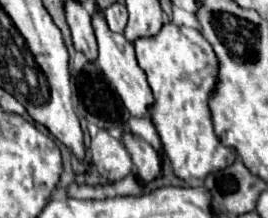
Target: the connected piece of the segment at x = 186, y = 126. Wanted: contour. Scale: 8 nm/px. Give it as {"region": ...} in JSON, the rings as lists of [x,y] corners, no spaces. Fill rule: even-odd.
{"region":[[[167,22],[157,36],[139,38],[135,42],[135,52],[155,100],[149,116],[161,136],[163,150],[175,176],[185,182],[205,180],[207,174],[223,170],[235,162],[235,150],[225,148],[213,132],[207,102],[217,82],[217,56],[203,34],[195,28]]]}

